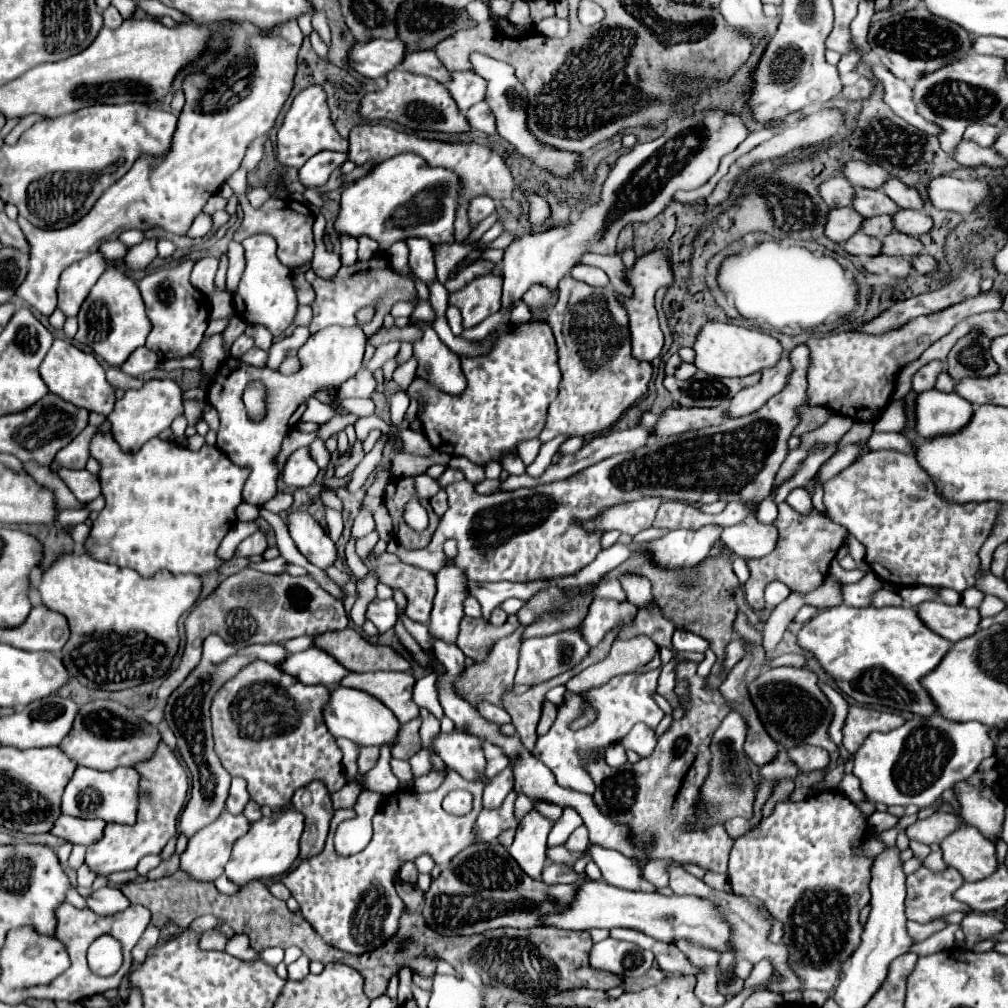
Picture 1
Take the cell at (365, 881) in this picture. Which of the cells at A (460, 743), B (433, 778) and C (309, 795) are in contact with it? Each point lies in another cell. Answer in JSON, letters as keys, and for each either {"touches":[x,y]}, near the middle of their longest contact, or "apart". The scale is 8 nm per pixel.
{"A":{"touches":[464,777]},"B":{"touches":[431,790]},"C":{"touches":[325,840]}}

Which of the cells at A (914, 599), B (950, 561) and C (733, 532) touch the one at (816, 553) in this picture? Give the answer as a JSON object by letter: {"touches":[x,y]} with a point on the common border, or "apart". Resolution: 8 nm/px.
{"A":"apart","B":{"touches":[837,523]},"C":{"touches":[774,547]}}

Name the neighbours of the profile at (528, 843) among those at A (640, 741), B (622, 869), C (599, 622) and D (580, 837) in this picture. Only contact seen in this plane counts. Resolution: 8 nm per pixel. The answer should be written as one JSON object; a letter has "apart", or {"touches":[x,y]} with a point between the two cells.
{"A":"apart","B":"apart","C":"apart","D":"apart"}

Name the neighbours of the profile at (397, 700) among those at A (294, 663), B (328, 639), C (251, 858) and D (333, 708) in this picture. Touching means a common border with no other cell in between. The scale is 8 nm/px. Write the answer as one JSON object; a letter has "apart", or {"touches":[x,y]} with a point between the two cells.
{"A":{"touches":[343,678]},"B":{"touches":[380,670]},"C":"apart","D":{"touches":[377,699]}}

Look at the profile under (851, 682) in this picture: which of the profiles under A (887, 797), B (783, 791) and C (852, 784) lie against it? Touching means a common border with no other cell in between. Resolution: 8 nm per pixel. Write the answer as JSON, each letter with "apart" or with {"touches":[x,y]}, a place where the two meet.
{"A":{"touches":[928,716]},"B":"apart","C":"apart"}

